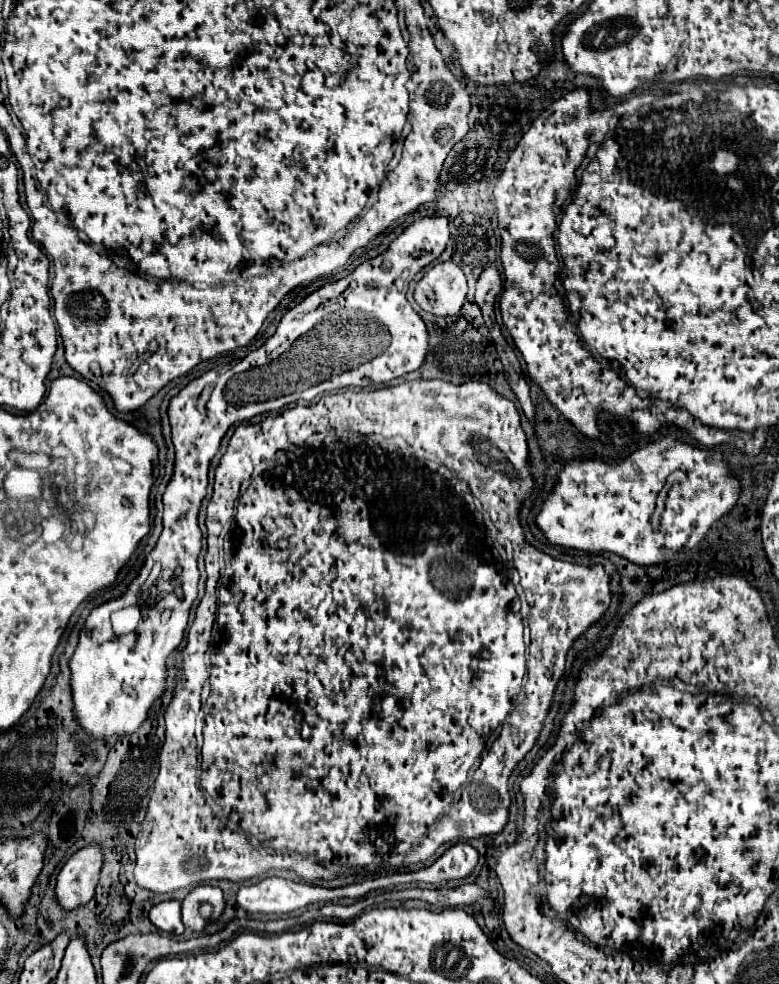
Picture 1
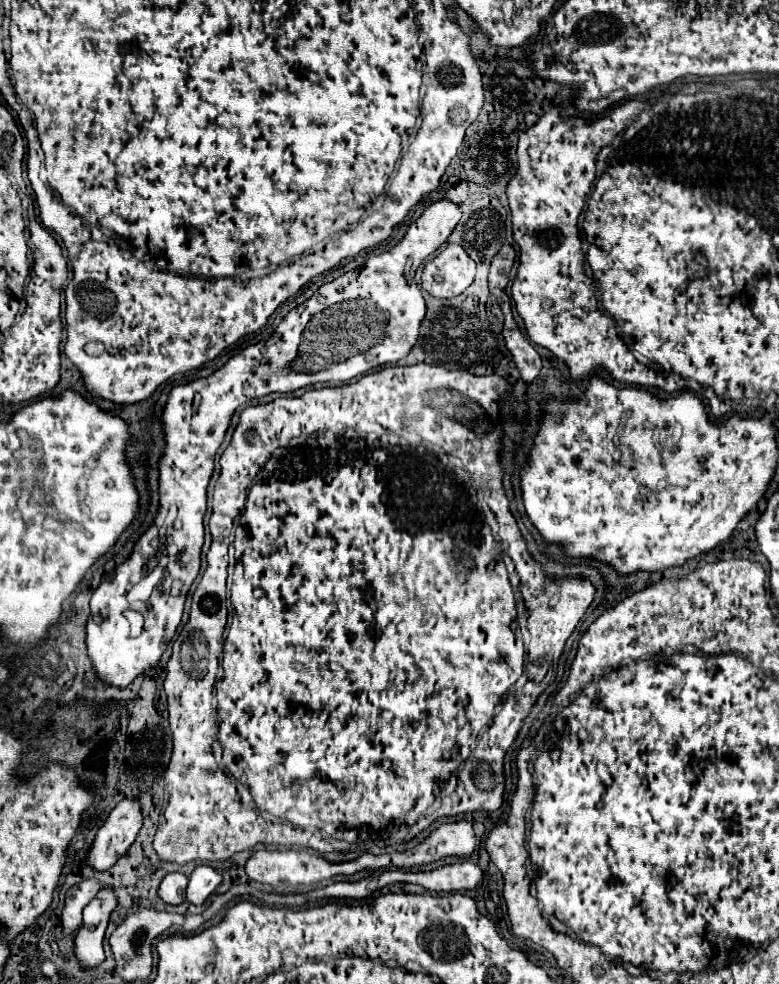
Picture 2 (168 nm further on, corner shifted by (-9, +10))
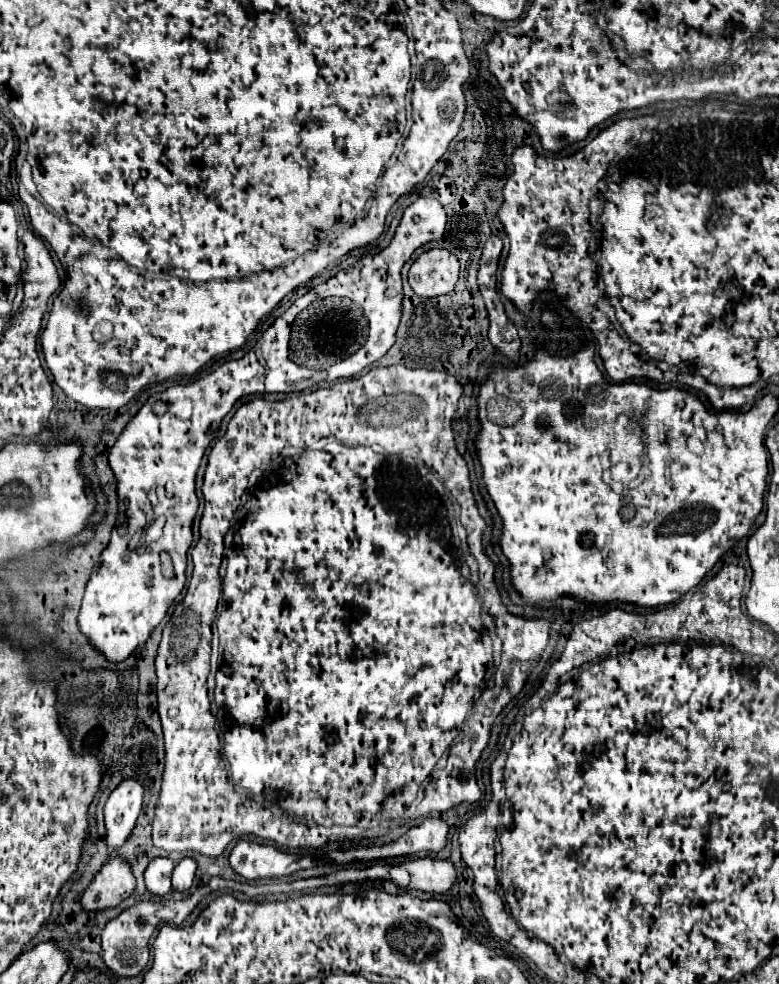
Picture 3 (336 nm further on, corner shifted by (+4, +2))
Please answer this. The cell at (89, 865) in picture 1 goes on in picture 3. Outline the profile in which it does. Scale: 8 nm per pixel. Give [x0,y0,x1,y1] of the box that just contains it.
[104,780,144,850]

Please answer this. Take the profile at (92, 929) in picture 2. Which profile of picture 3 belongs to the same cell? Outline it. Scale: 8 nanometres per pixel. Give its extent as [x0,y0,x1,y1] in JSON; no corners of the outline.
[80,858,136,914]

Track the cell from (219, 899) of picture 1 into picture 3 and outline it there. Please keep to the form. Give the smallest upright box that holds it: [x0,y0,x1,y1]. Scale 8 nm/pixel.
[172,858,196,892]

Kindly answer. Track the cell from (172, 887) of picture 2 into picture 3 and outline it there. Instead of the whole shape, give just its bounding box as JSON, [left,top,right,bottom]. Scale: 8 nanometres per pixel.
[144,858,174,896]

